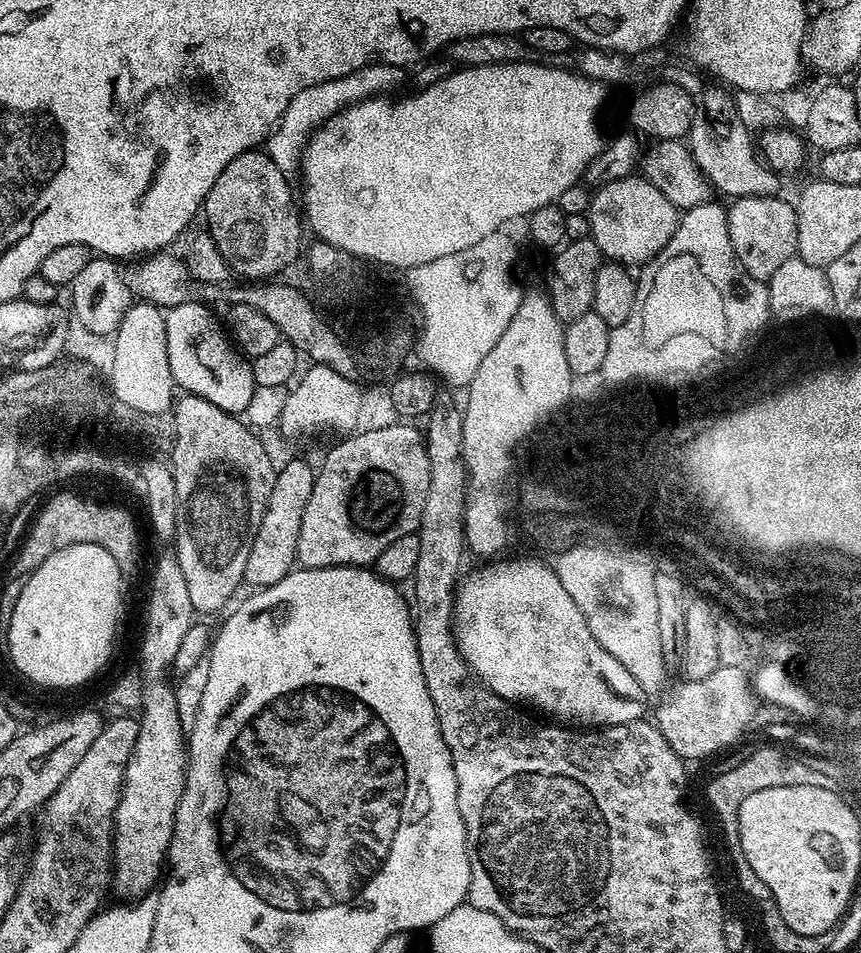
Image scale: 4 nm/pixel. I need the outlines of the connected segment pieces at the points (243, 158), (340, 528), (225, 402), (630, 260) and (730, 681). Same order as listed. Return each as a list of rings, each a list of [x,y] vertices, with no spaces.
[[[253,150],[251,152],[243,152],[238,154],[238,158],[234,158],[234,162],[230,162],[230,166],[226,166],[226,170],[222,170],[222,174],[218,174],[218,182],[214,182],[214,186],[210,186],[210,194],[206,194],[204,199],[204,207],[202,209],[202,220],[205,220],[206,231],[214,238],[214,242],[218,246],[220,256],[223,258],[225,265],[229,269],[232,268],[248,282],[264,282],[269,278],[276,278],[280,271],[283,270],[287,264],[292,264],[296,260],[296,255],[301,255],[302,244],[300,248],[300,220],[302,224],[302,212],[296,204],[292,201],[292,188],[288,185],[289,177],[282,170],[278,170],[278,166],[274,166],[274,162],[268,156],[267,151]]]
[[[396,422],[400,424],[388,424],[385,428],[372,428],[369,432],[357,431],[349,435],[349,440],[336,444],[328,452],[324,465],[316,472],[314,490],[310,490],[310,502],[306,502],[306,510],[302,510],[302,530],[298,530],[297,561],[306,568],[351,568],[353,566],[375,565],[378,554],[403,536],[411,536],[419,529],[422,518],[422,506],[426,506],[426,493],[430,490],[430,458],[425,433],[419,432],[412,422]]]
[[[201,302],[167,309],[164,337],[175,387],[218,406],[223,412],[243,414],[257,388],[251,363],[237,351],[221,321],[220,324],[216,321],[215,314],[206,305]]]
[[[640,174],[626,176],[618,181],[601,183],[595,189],[592,205],[587,211],[588,221],[592,227],[591,239],[600,247],[601,257],[625,266],[643,266],[654,259],[675,234],[678,221],[678,209],[658,190],[658,186],[651,184],[647,178]]]
[[[720,667],[714,674],[689,679],[654,717],[654,723],[670,742],[670,746],[685,762],[700,760],[711,752],[728,748],[748,727],[756,716],[757,693],[753,681],[743,667]]]

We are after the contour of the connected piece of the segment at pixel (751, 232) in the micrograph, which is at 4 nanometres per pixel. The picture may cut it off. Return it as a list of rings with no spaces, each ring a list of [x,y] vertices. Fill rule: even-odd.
[[[737,196],[727,205],[728,233],[736,260],[756,280],[771,280],[782,262],[797,255],[798,218],[791,203],[774,196]]]

